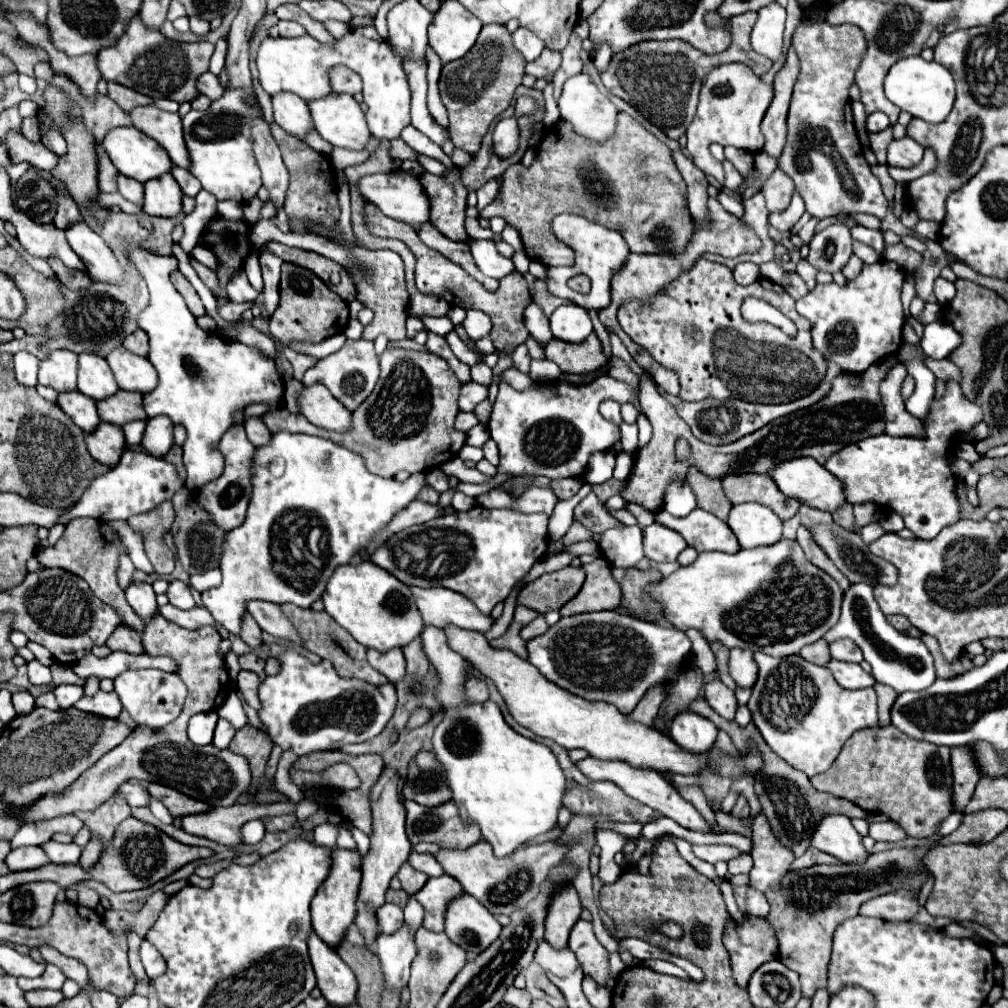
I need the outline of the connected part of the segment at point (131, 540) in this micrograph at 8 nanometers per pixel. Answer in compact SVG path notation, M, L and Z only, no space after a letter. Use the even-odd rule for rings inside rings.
M124 520L104 522L110 526L116 526L116 532L118 532L120 540L122 540L122 543L128 546L128 550L130 550L130 558L132 558L134 566L136 566L138 570L142 570L142 572L148 572L148 574L154 572L154 566L150 564L150 560L148 560L146 554L144 554L143 538L141 534L136 534L136 532L128 530L128 522Z

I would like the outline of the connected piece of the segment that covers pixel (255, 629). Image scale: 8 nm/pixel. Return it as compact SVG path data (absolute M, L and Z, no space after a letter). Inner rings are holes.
M246 614L246 618L244 618L244 626L242 626L242 636L240 636L250 648L258 648L258 646L262 646L262 630L260 630L260 626L256 624L256 620L250 616L250 614Z

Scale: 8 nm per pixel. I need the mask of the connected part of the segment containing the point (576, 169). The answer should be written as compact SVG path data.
M620 112L618 114L618 128L616 138L598 144L588 142L586 138L580 138L566 122L556 122L554 126L544 130L542 144L538 146L536 160L530 168L522 166L510 166L500 180L500 200L490 202L480 216L482 218L494 218L502 216L510 226L514 226L520 232L524 250L530 260L536 260L544 266L566 266L570 264L568 258L562 258L560 252L556 252L554 244L554 232L552 232L552 220L558 214L578 214L588 220L596 220L598 224L620 230L636 254L672 254L678 256L684 252L686 244L692 238L694 220L688 212L688 200L686 200L686 182L682 174L676 170L676 162L672 158L670 148L660 142L656 136L652 136L640 122L636 122L630 114Z

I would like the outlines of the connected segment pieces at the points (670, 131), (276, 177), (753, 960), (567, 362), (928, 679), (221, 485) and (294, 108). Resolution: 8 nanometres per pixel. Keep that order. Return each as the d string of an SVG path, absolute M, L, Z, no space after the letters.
M706 12L706 24L708 26L726 26L732 34L730 46L720 54L704 54L690 46L684 40L648 40L630 46L628 50L614 54L612 62L606 72L602 72L602 84L612 92L614 96L626 100L630 106L634 106L646 120L650 120L654 126L658 126L668 138L678 140L682 134L686 134L698 104L698 92L706 80L706 74L726 62L744 62L752 68L756 76L762 76L770 70L772 60L764 58L762 54L756 54L750 44L750 32L756 22L756 12L740 14L730 20L722 20L716 12Z
M258 118L256 126L252 128L252 136L254 136L254 154L262 170L262 186L270 192L270 202L276 206L276 210L280 210L288 190L288 172L280 158L280 150L270 134L268 122Z
M728 916L724 928L724 946L732 960L734 980L742 988L746 988L756 966L778 956L772 928L762 918L752 916L744 916L742 922L736 922L732 916Z
M590 334L580 344L568 344L554 338L544 352L546 360L554 362L564 374L590 374L608 362L596 334Z
M852 584L844 592L842 602L842 614L838 624L824 634L828 642L850 638L858 644L858 648L864 654L864 660L872 666L872 676L876 682L886 684L894 688L898 694L902 692L922 692L936 680L934 672L934 660L928 652L926 644L920 638L912 638L900 630L896 630L886 616L882 614L876 598L874 598L874 586L872 584Z
M234 424L226 430L224 438L220 440L220 452L226 458L226 468L222 472L220 478L208 482L206 486L202 486L196 492L196 498L204 504L204 508L212 514L214 522L218 526L222 526L224 530L234 530L236 526L240 526L246 518L246 508L248 502L252 498L252 460L254 460L254 446L252 442L248 442L244 426L242 424Z
M280 92L280 94L272 96L272 104L274 104L274 120L288 134L296 136L298 140L304 140L308 136L308 132L314 130L310 108L300 96Z

